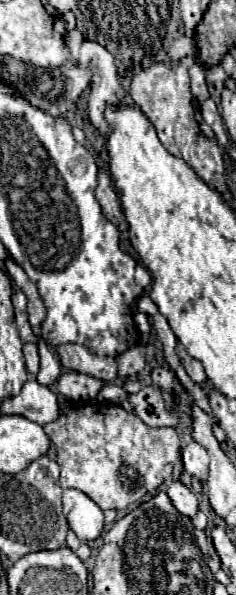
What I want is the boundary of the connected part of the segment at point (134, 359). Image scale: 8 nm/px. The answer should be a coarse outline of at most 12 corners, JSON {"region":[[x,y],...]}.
{"region":[[144,346],[120,354],[118,376],[136,376],[146,366]]}

